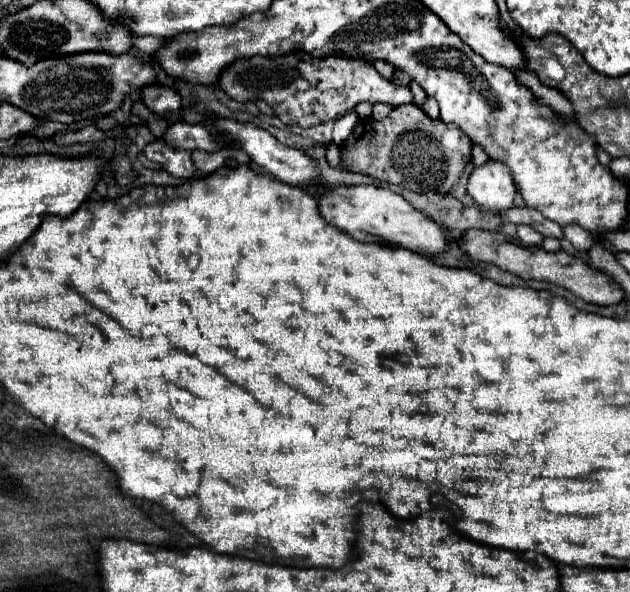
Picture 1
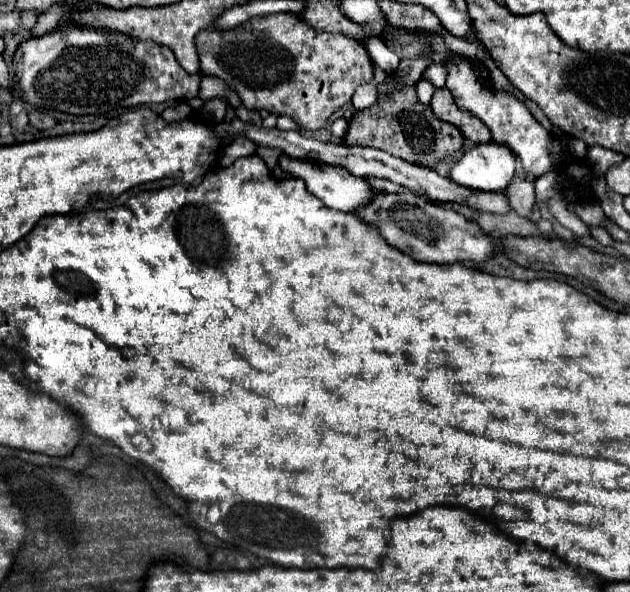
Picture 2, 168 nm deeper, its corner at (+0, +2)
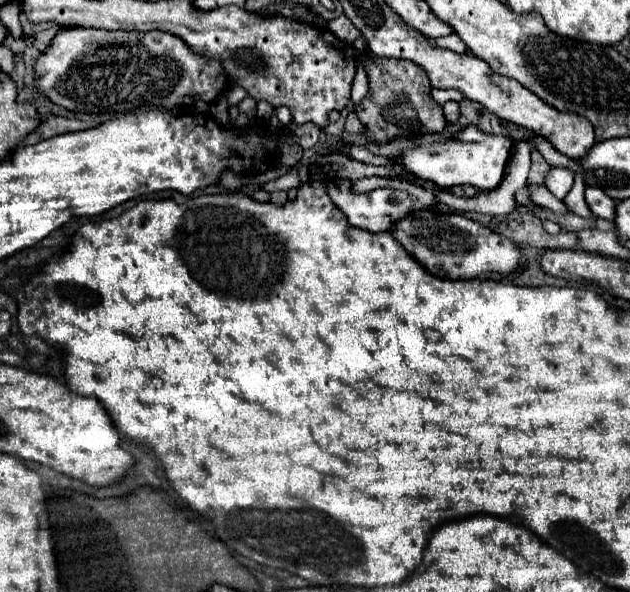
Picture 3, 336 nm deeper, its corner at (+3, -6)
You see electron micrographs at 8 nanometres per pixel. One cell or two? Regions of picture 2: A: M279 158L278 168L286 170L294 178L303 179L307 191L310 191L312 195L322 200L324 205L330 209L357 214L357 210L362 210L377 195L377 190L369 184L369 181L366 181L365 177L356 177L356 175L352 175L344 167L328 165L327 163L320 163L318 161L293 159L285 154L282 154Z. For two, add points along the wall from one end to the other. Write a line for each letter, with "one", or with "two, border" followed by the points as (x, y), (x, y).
A: one

